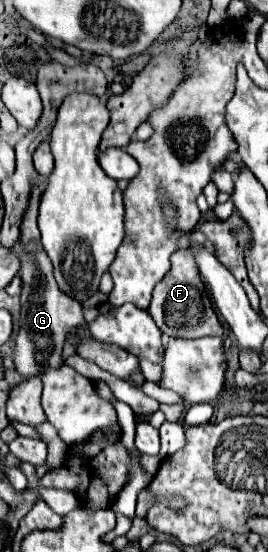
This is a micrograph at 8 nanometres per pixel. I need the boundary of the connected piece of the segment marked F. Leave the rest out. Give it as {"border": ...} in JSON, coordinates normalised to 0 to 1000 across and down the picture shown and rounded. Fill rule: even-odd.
{"border":[[[660,453],[638,464],[631,496],[578,518],[556,569],[616,609],[653,612],[750,612],[750,609],[832,609],[832,591],[810,580],[787,540],[765,529],[765,518],[743,504],[735,482],[705,457]]]}

